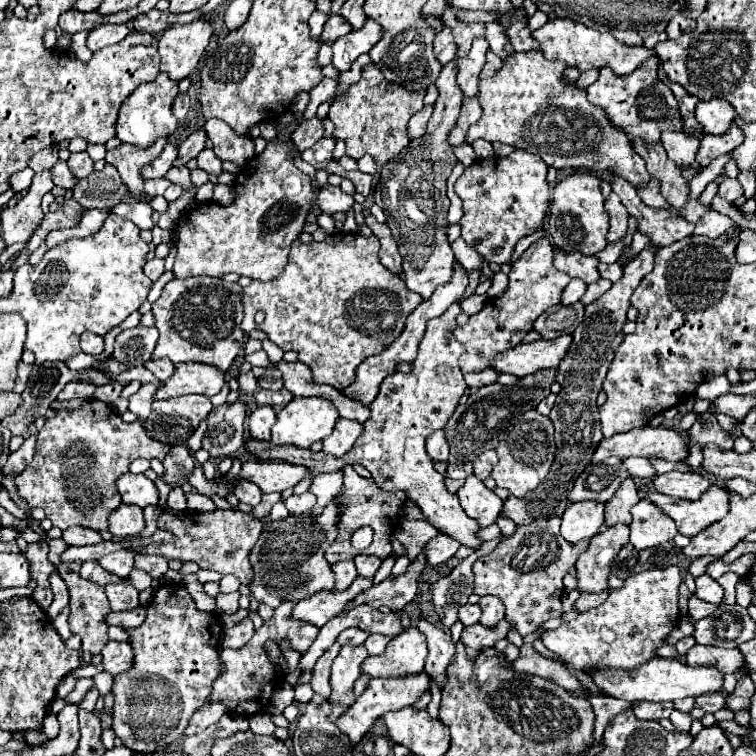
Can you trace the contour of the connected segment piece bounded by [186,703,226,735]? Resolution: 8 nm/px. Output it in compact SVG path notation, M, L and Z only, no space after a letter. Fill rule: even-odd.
M206 703L206 705L202 705L202 707L190 717L190 725L186 727L186 735L200 733L200 731L204 731L208 725L218 723L224 713L226 713L226 709L224 709L224 705L220 705L220 703Z

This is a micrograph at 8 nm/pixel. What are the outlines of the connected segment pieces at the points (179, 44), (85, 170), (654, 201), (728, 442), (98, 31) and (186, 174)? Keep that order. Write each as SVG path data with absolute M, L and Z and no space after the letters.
M196 19L192 23L174 25L174 27L166 29L164 35L160 37L160 57L162 57L160 71L168 73L170 79L174 79L174 81L180 81L184 77L188 77L196 69L196 65L198 65L206 45L208 45L210 37L212 37L212 27L204 19Z
M86 151L72 153L66 163L68 163L68 167L70 167L70 171L74 173L76 179L82 179L82 177L86 177L94 171L94 161L90 159L90 155Z
M650 179L648 185L638 187L638 197L642 199L644 205L654 207L654 209L672 209L670 203L660 195L660 181L658 179Z
M702 413L694 427L690 429L690 437L696 439L700 445L706 445L706 443L718 443L718 447L722 449L732 449L734 445L734 435L730 431L722 431L722 427L718 425L718 419L710 413Z
M98 25L88 35L88 49L98 51L102 47L114 45L114 43L122 41L128 33L130 33L130 29L126 25Z
M172 167L168 173L166 173L166 179L180 185L182 189L190 189L192 187L192 181L190 181L190 171L186 167Z

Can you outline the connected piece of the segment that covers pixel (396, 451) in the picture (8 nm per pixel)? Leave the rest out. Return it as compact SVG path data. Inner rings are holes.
M462 299L452 303L442 317L428 321L418 357L412 363L412 371L408 375L394 373L390 375L390 379L382 381L378 399L370 405L370 419L364 423L364 431L344 457L332 457L324 451L312 455L310 449L298 447L274 447L274 451L270 451L268 443L256 443L254 439L246 441L246 449L262 461L286 461L294 465L304 465L314 475L340 471L346 463L360 463L372 473L372 479L378 483L380 489L404 491L406 497L422 509L422 513L434 527L458 539L462 545L478 549L482 543L476 537L476 531L480 529L478 523L474 523L474 519L470 519L462 511L458 497L448 493L444 485L444 475L434 469L434 463L424 447L426 437L432 431L442 429L452 417L460 397L468 387L462 377L462 371L458 371L458 357L462 355L462 345L454 339L452 333L456 329L456 317L462 313L460 303Z

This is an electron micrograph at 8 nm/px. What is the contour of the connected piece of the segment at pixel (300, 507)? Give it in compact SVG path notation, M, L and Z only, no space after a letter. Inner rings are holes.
M306 491L306 493L302 493L302 495L292 495L292 497L288 497L288 499L284 501L286 509L290 511L290 515L310 513L310 509L314 507L314 503L316 503L316 497L314 497L310 491Z

